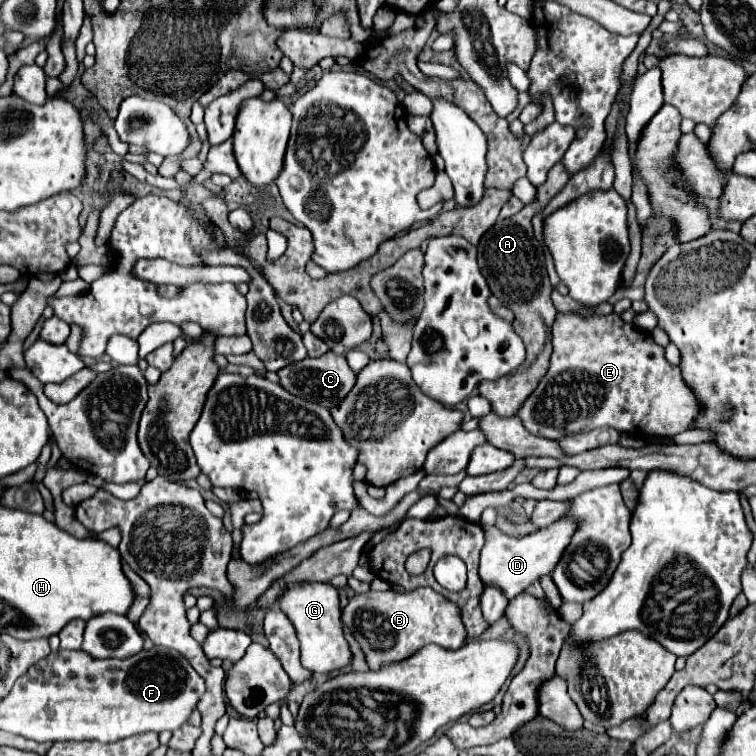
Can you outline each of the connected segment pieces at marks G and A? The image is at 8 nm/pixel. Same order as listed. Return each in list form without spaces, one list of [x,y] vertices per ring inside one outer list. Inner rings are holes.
[[[302,582],[286,588],[278,598],[280,610],[292,620],[302,644],[302,664],[310,672],[332,672],[352,660],[348,642],[342,634],[338,590],[328,582]]]
[[[562,160],[550,168],[548,178],[542,186],[538,186],[538,202],[532,202],[524,206],[516,216],[498,220],[482,238],[478,244],[478,266],[482,276],[486,278],[490,290],[498,300],[514,312],[514,332],[522,338],[526,346],[526,360],[510,374],[498,378],[498,380],[484,380],[480,382],[478,390],[488,402],[492,404],[492,410],[500,416],[512,416],[518,412],[518,408],[524,404],[528,394],[538,386],[538,382],[546,376],[550,354],[552,354],[552,324],[556,318],[556,308],[550,300],[550,280],[546,274],[546,256],[540,246],[540,242],[534,236],[532,228],[532,216],[544,208],[546,200],[550,200],[562,186],[568,182],[570,174],[566,172]]]

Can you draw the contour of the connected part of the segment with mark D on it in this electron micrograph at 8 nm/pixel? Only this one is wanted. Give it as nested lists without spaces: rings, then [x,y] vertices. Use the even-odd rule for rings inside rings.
[[[560,518],[546,528],[536,530],[534,534],[528,534],[528,536],[520,536],[520,538],[506,536],[496,526],[482,524],[482,528],[486,534],[486,544],[480,554],[480,570],[478,570],[480,580],[484,586],[500,588],[504,592],[504,596],[508,600],[512,600],[520,592],[524,592],[534,580],[538,580],[544,574],[550,574],[554,570],[558,558],[562,556],[562,550],[568,546],[568,542],[576,530],[576,522]]]

